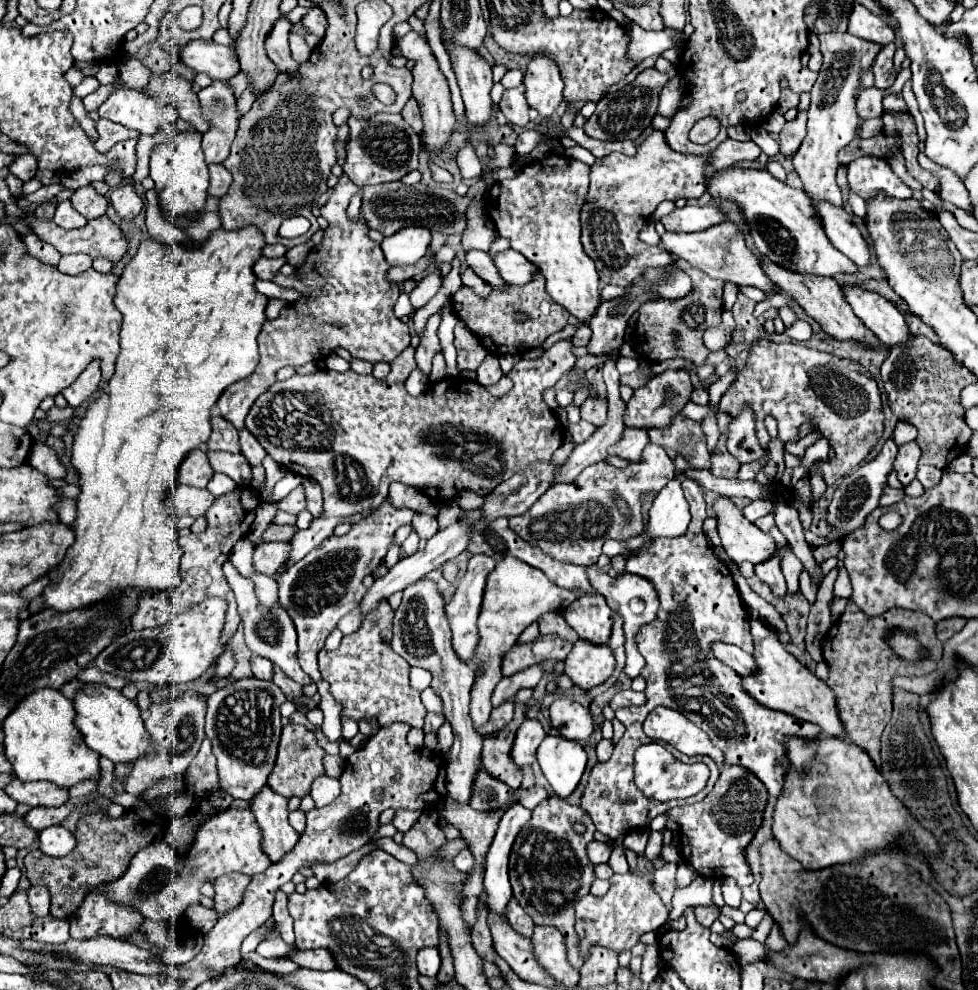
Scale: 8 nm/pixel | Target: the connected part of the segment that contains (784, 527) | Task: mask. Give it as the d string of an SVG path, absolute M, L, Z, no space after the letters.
M775 504L775 524L777 528L787 536L787 542L793 550L793 554L803 562L805 570L813 576L813 582L817 582L821 566L813 560L813 550L803 538L803 526L799 522L799 514L789 504Z

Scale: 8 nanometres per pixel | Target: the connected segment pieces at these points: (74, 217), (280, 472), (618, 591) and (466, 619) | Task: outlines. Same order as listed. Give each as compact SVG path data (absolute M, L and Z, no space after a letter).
M65 200L57 206L55 212L55 224L59 224L65 230L73 230L73 228L83 228L87 224L87 218L79 216L79 212L75 212L75 208L71 206L71 200Z
M265 456L263 466L265 466L265 472L267 472L267 486L265 486L265 490L261 490L261 500L267 500L267 496L271 494L273 486L287 474L287 470L281 464L273 462L269 456Z
M593 564L593 566L587 566L587 578L589 578L589 584L607 600L609 608L611 608L611 610L619 610L621 616L623 616L623 620L625 620L625 626L623 626L623 628L625 628L625 638L627 638L627 642L625 642L625 650L627 650L625 676L627 676L629 680L633 680L633 678L637 678L637 676L641 674L641 668L643 668L643 664L645 664L643 656L637 652L635 634L637 634L639 626L649 624L649 622L655 620L655 614L657 614L657 610L659 610L657 592L655 592L655 588L651 586L651 582L645 580L645 578L641 578L641 576L621 574L621 576L617 576L617 578L611 578L611 576L607 576L605 572L601 572L595 564Z
M483 554L471 556L469 564L467 564L467 572L461 578L453 598L445 604L445 616L449 622L449 628L453 632L453 648L457 652L457 656L469 664L469 660L475 654L477 648L477 618L479 618L479 608L481 608L481 600L483 600L483 588L485 588L485 578L487 574L495 568L495 560L487 558Z

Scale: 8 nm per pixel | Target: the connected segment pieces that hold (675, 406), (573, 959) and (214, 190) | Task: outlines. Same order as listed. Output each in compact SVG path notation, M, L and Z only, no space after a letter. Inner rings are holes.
M665 370L649 380L645 386L635 390L633 398L627 402L625 410L625 426L635 428L667 428L671 418L689 402L689 394L693 392L693 384L687 370Z
M545 800L545 806L537 806L531 812L527 828L521 828L517 840L513 842L509 856L509 878L513 886L513 896L521 908L539 926L555 926L567 944L567 959L577 970L583 966L583 956L577 944L575 932L575 902L589 894L595 880L593 864L585 854L587 844L593 840L595 828L589 814L579 806L571 806L565 800ZM571 822L583 822L587 826L585 834L575 834Z
M215 164L209 166L209 174L211 174L211 186L209 186L209 194L215 198L221 198L227 194L229 184L231 184L231 174L227 172L227 168L223 164Z

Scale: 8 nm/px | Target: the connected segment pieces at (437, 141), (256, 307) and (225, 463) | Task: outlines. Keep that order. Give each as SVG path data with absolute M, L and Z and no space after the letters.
M411 30L409 34L405 34L399 42L397 42L399 50L403 52L405 58L415 60L415 68L413 68L413 98L419 102L421 106L421 116L423 116L423 142L425 142L425 150L429 154L439 152L439 148L443 148L451 136L451 130L455 126L455 114L453 114L453 106L451 106L451 92L447 86L447 80L443 76L443 72L439 70L439 62L433 56L427 38L423 38L421 34L417 34L415 30Z
M243 228L241 232L229 232L229 230L217 230L211 234L211 238L197 248L173 248L155 240L145 240L141 242L137 254L133 260L127 264L123 270L117 288L115 288L115 306L123 314L123 324L121 324L121 352L115 364L115 374L109 382L103 384L101 394L95 402L91 402L81 416L81 424L75 432L73 446L71 446L71 464L79 472L79 496L75 498L77 502L77 518L71 524L75 532L75 542L67 548L63 562L59 562L53 570L49 570L49 584L43 590L43 606L41 610L53 610L53 612L71 612L77 608L89 608L89 604L105 602L111 598L117 598L123 590L133 588L137 594L145 592L159 592L159 590L173 590L181 584L181 574L179 574L179 560L181 560L181 546L177 544L179 532L177 532L177 516L173 514L169 506L171 492L175 490L177 484L177 468L181 460L201 444L209 440L211 434L211 408L221 396L221 392L241 380L247 378L257 362L259 362L259 352L257 352L257 336L261 332L261 326L265 322L265 306L267 306L267 296L261 296L255 292L255 274L253 274L253 264L261 258L261 248L265 246L263 234L257 228Z
M207 452L207 456L215 472L227 474L239 486L249 486L253 474L251 474L251 464L245 460L245 456L229 454L229 452Z

